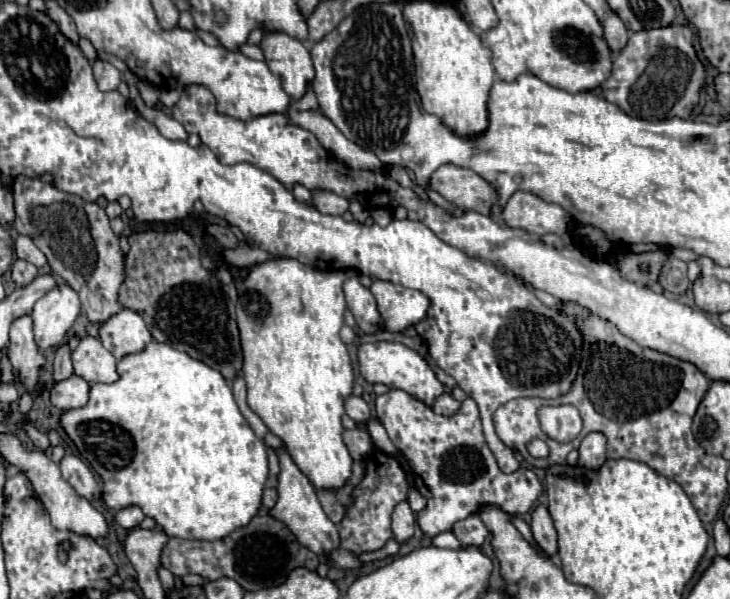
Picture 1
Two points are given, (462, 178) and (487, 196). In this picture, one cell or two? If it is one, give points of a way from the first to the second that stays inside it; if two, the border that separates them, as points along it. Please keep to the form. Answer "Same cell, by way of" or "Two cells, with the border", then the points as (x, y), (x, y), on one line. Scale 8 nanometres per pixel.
Same cell, by way of (484, 192)

